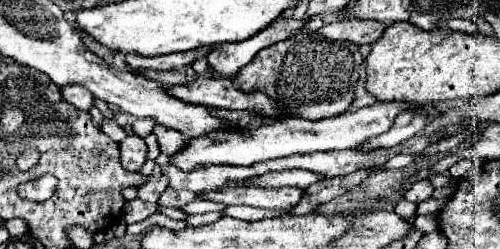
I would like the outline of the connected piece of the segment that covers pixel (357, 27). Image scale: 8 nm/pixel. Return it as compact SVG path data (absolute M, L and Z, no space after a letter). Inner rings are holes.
M349 19L349 21L335 21L325 24L319 33L331 41L351 41L357 45L375 43L385 25L381 21L365 21L365 19Z

